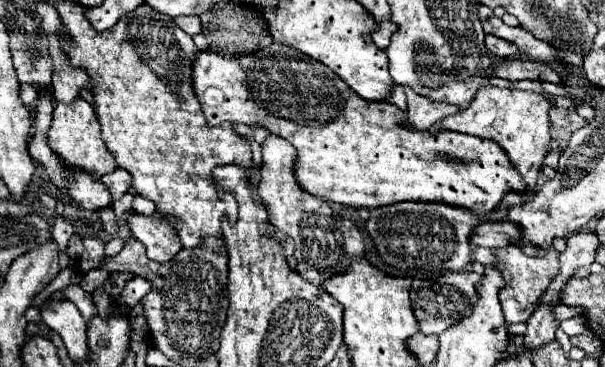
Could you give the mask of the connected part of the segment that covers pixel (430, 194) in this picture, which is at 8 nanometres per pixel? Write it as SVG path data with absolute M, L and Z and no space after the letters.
M270 44L266 52L258 50L250 56L234 58L224 58L210 50L198 52L194 62L194 90L210 126L244 122L248 126L264 126L268 132L288 140L298 150L296 178L300 186L328 202L352 208L380 208L396 202L442 202L470 208L476 214L490 214L502 202L504 194L526 192L524 178L496 142L448 130L440 130L438 134L408 130L406 114L394 104L360 98L328 66L284 44Z

